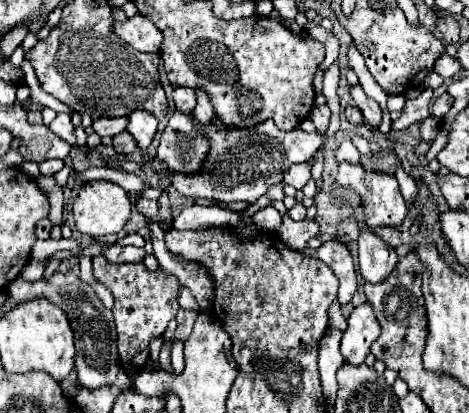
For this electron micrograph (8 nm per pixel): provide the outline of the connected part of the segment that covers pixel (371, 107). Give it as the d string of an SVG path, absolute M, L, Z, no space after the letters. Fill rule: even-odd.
M352 86L352 88L350 88L350 94L352 94L356 106L360 108L360 112L362 112L366 124L370 124L372 128L378 128L378 126L382 124L382 110L380 110L380 106L378 106L372 98L368 98L368 96L364 94L362 86Z

